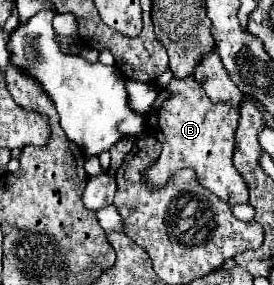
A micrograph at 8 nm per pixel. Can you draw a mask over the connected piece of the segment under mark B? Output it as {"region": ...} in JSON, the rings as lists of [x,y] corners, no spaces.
{"region":[[[188,76],[184,80],[172,78],[170,84],[158,92],[158,98],[154,100],[148,116],[148,126],[154,126],[156,122],[152,136],[156,136],[162,144],[162,154],[154,164],[150,164],[150,168],[146,168],[146,184],[160,189],[170,180],[174,170],[194,168],[198,182],[204,188],[212,190],[220,200],[228,204],[248,202],[250,190],[246,188],[246,180],[238,176],[238,170],[232,162],[238,116],[238,108],[222,102],[214,104],[206,96],[204,88],[194,80],[194,76]]]}

